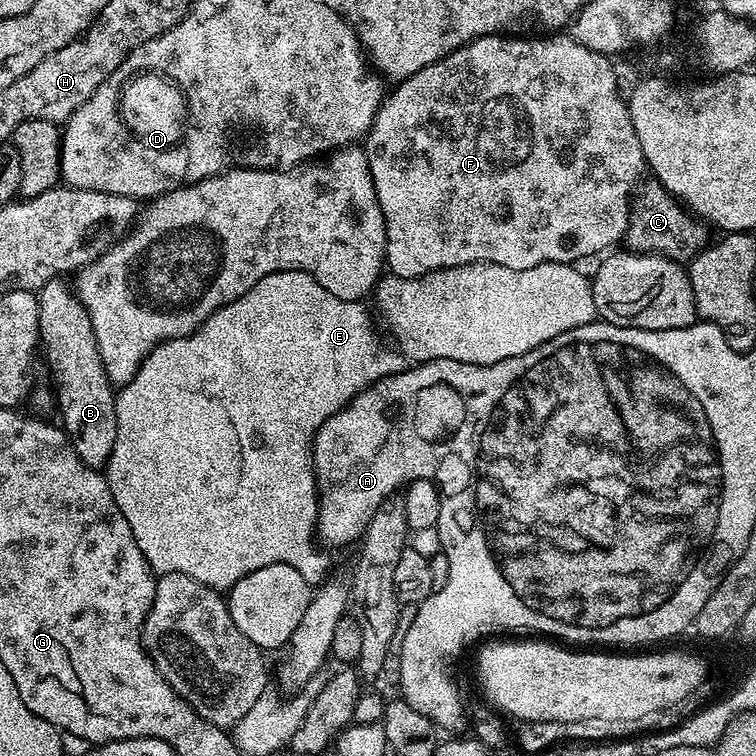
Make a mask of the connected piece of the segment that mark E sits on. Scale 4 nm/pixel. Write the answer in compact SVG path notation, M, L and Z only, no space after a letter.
M276 271L262 277L242 298L210 314L210 318L202 321L190 335L158 345L142 361L131 382L116 392L118 438L114 438L114 450L106 465L108 485L110 494L114 494L114 502L118 502L118 510L122 510L122 518L130 522L138 550L142 550L153 573L186 574L186 578L194 578L194 582L202 582L217 590L229 590L252 571L274 563L285 563L298 570L311 586L324 582L329 575L328 556L324 553L327 551L314 539L320 498L316 495L316 475L312 469L313 439L326 418L344 408L362 390L384 377L404 373L410 367L407 356L384 346L364 306L361 301L335 298L308 272Z

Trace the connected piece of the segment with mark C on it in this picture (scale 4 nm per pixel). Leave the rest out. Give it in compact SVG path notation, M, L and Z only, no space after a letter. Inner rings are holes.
M655 182L646 184L632 198L632 215L628 218L626 237L627 247L633 252L650 252L677 262L693 260L704 249L704 245L709 243L709 229L695 215L689 214L684 205L674 199L661 184Z

